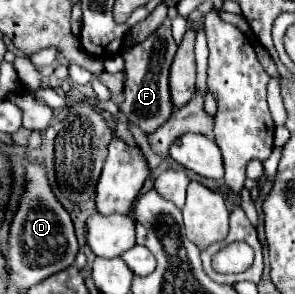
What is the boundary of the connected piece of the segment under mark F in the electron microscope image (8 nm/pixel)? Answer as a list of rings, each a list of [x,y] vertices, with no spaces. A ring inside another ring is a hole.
[[[170,18],[164,20],[164,24],[142,44],[136,44],[134,48],[126,50],[122,54],[126,68],[126,84],[124,84],[124,102],[120,104],[120,112],[124,118],[140,126],[144,132],[152,134],[156,132],[172,114],[174,106],[168,94],[168,70],[176,54],[176,44],[170,34]]]

